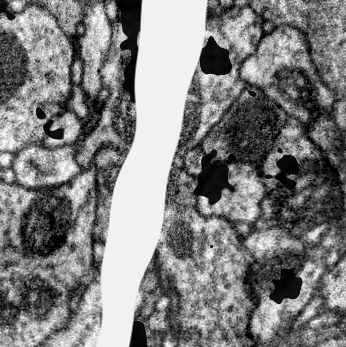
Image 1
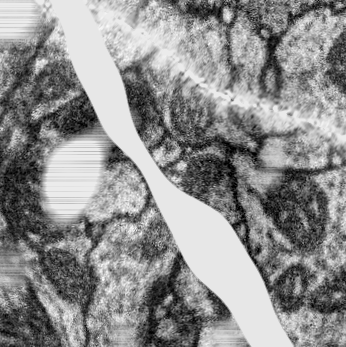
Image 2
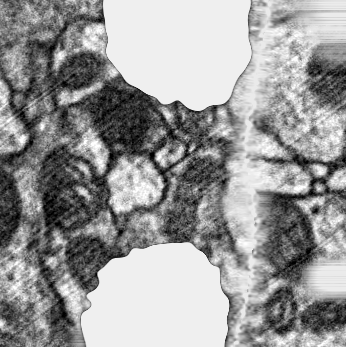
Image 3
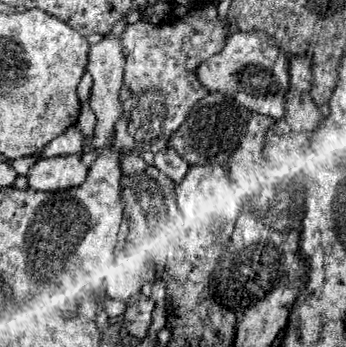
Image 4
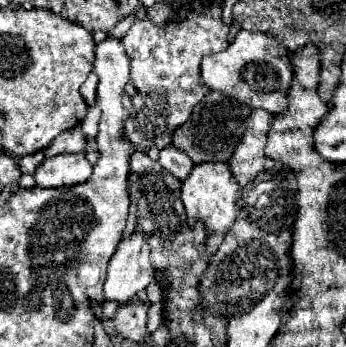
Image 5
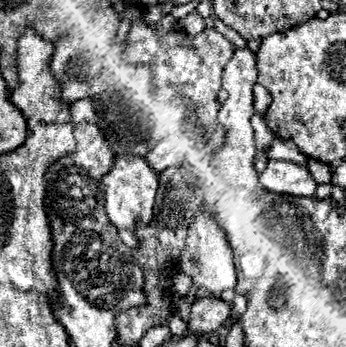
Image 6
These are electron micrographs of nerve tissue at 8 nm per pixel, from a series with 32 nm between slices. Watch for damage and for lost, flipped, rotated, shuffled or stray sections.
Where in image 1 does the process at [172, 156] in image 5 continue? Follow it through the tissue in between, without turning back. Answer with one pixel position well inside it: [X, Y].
[195, 163]

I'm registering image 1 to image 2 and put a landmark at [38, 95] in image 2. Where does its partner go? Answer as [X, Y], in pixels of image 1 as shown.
[302, 95]

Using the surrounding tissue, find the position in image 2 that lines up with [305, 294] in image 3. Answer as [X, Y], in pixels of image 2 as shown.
[316, 271]

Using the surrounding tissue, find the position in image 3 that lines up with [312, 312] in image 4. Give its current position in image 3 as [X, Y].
[39, 307]

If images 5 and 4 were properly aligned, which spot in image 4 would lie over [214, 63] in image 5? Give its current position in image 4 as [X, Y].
[209, 66]

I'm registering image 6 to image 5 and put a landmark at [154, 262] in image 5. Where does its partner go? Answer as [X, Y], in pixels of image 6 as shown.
[184, 254]

